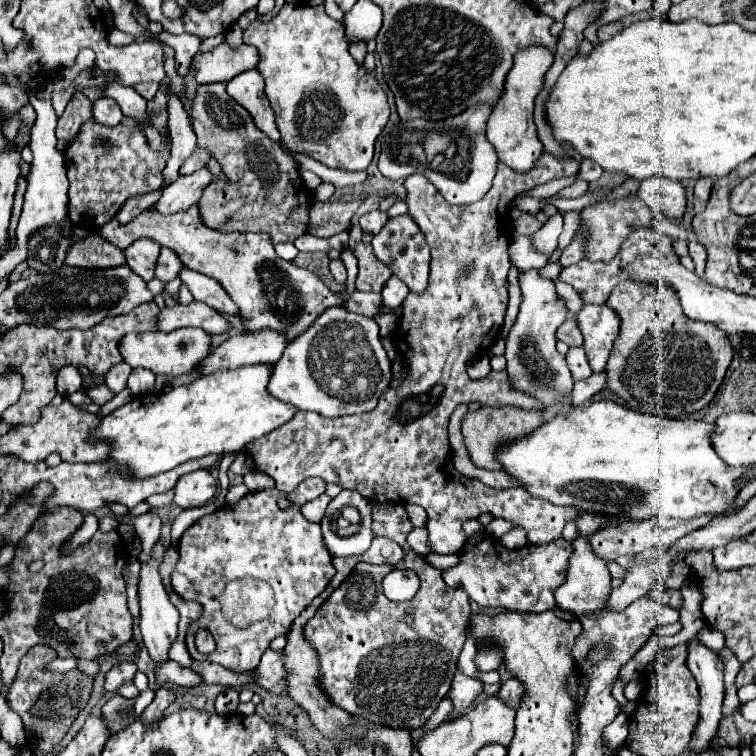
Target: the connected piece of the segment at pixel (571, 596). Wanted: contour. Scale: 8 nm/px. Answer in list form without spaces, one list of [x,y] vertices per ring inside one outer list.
[[[579,536],[577,540],[573,540],[573,550],[575,552],[569,560],[567,580],[563,586],[557,588],[555,600],[557,600],[559,608],[573,612],[575,616],[581,616],[581,614],[589,614],[589,612],[595,612],[605,606],[605,600],[609,598],[609,592],[611,592],[611,576],[607,572],[607,562],[591,552],[587,538]]]

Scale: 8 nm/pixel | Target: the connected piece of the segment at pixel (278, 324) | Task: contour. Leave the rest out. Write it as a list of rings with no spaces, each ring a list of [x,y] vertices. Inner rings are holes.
[[[193,204],[185,212],[169,216],[157,214],[151,206],[125,226],[107,222],[103,228],[99,228],[99,234],[111,244],[117,244],[117,248],[121,250],[145,236],[153,238],[165,248],[175,250],[175,254],[187,268],[215,278],[227,290],[231,300],[237,304],[241,318],[245,320],[243,326],[247,332],[269,328],[281,332],[289,342],[301,336],[301,332],[305,332],[327,308],[343,306],[356,288],[363,292],[380,293],[392,274],[389,267],[374,255],[371,244],[359,242],[353,253],[350,249],[343,248],[341,260],[347,270],[347,280],[346,288],[339,296],[330,291],[315,272],[281,260],[275,254],[269,234],[223,234],[205,226],[199,216],[197,204]]]

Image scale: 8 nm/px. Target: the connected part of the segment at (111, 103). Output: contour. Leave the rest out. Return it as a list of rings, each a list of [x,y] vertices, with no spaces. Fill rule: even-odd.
[[[101,98],[93,102],[93,118],[105,126],[117,126],[123,118],[123,112],[115,100]]]

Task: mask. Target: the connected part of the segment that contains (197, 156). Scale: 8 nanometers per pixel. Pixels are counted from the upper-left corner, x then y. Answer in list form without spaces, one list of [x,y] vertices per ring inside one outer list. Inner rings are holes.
[[[197,146],[197,150],[185,160],[185,164],[181,166],[181,176],[187,176],[187,174],[191,174],[191,172],[195,172],[195,170],[199,170],[199,168],[203,168],[205,166],[205,162],[211,158],[211,152],[209,150],[205,150],[205,148],[199,148]]]

